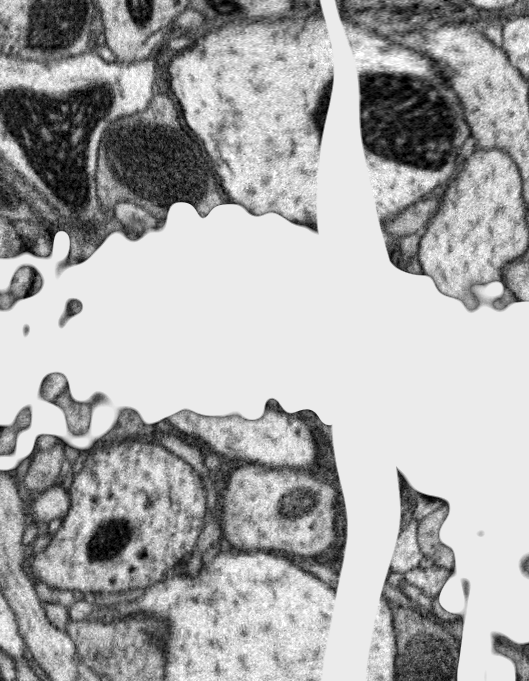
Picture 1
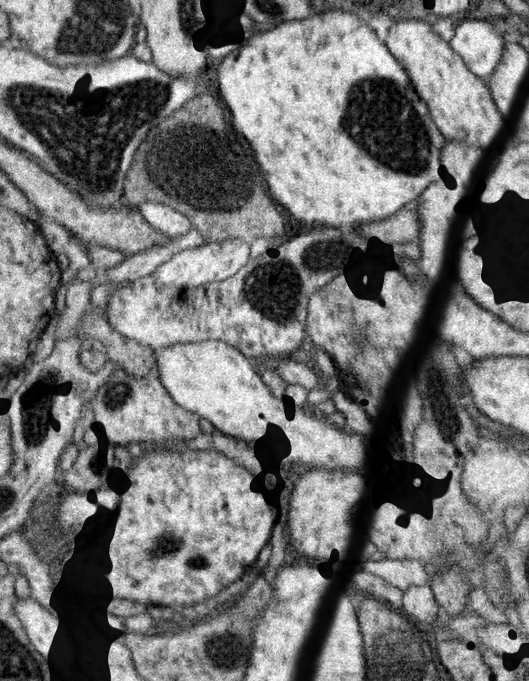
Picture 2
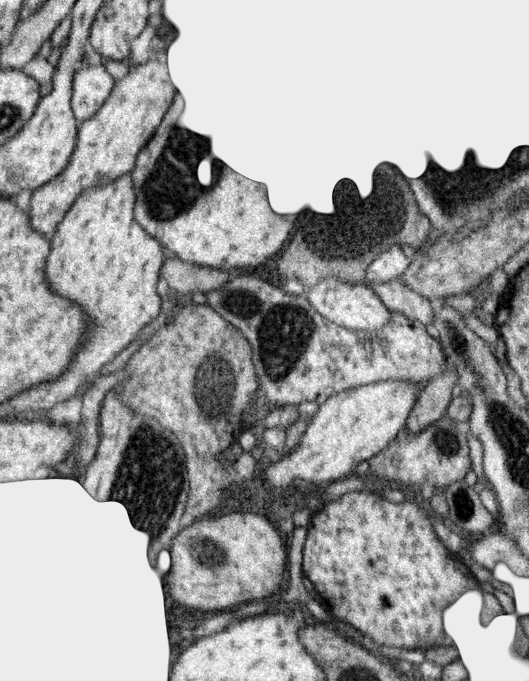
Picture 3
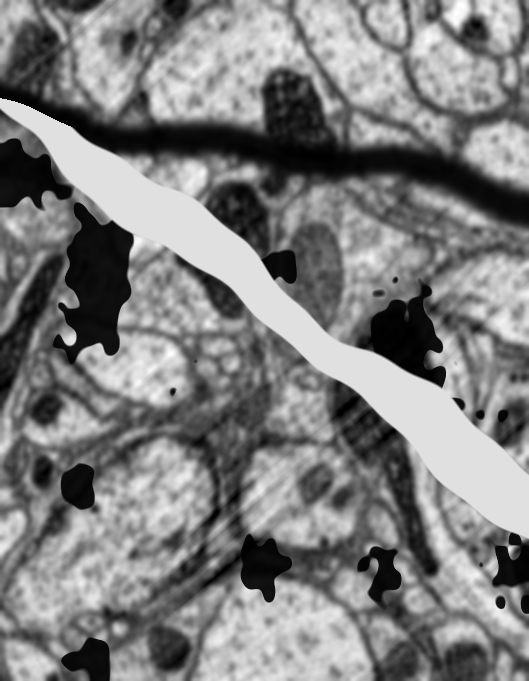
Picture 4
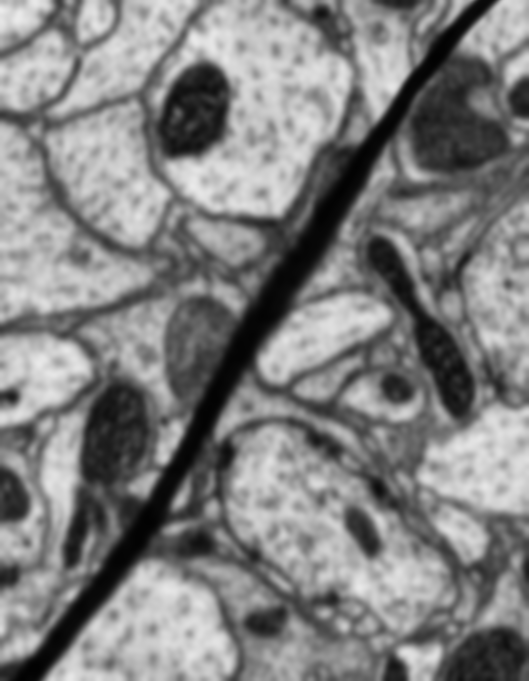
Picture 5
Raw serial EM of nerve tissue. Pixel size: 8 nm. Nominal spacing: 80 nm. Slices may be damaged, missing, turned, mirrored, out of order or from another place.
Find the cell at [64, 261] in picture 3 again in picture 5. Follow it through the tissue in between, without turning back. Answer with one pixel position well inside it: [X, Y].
[99, 160]

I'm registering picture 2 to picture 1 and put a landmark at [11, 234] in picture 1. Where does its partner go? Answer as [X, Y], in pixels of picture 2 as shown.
[28, 237]

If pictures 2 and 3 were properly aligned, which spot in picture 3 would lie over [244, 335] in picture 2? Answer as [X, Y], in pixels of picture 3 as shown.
[319, 383]

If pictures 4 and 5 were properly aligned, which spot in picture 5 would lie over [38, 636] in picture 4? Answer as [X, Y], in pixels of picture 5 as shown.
[416, 624]

